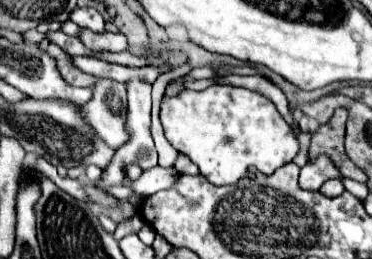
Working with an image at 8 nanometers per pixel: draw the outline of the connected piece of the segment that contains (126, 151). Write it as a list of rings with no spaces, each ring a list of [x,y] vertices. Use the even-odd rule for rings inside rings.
[[[129,81],[127,93],[129,93],[129,107],[127,107],[127,117],[125,117],[125,131],[129,139],[115,151],[111,163],[103,169],[101,179],[95,185],[95,189],[99,191],[107,191],[113,185],[127,185],[129,183],[127,167],[133,163],[139,163],[139,167],[143,169],[157,165],[157,151],[153,145],[153,137],[151,137],[151,85],[145,81]]]

